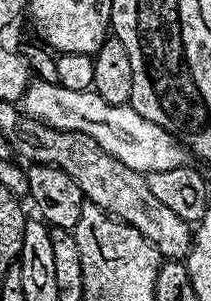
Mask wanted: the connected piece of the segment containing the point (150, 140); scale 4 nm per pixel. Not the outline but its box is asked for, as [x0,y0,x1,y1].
[22,78,190,174]

